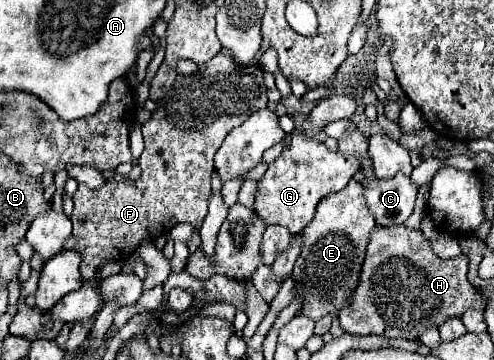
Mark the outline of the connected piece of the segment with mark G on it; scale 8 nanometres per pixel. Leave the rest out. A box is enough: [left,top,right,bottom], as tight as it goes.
[254,125,360,235]

